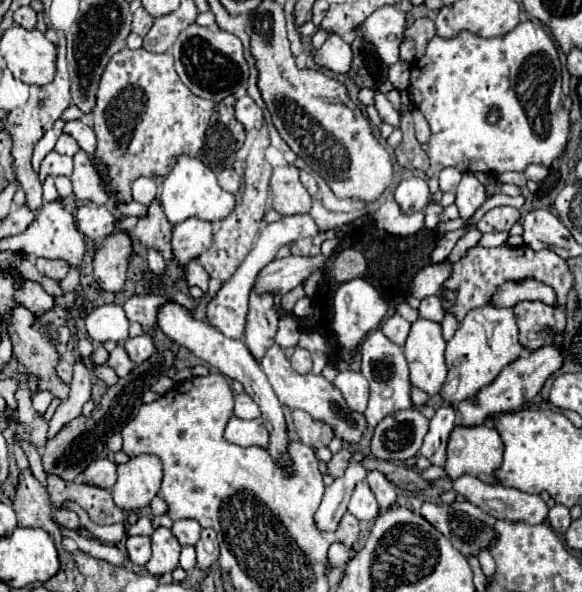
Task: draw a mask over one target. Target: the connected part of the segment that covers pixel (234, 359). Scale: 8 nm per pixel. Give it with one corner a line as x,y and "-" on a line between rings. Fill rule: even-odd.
167,300
167,302
163,302
163,304
159,306
159,310
157,310
157,328
161,328
163,334
165,334
171,342
175,342
175,344
179,344
179,346
191,350
197,358
201,358
203,362
211,364
213,368
217,368
217,370
219,370
221,374
225,374
227,378
237,380
237,382
243,384
245,392
259,404
259,408
261,408
261,412
263,412
261,420
265,422
265,426
267,426
267,430
269,430
269,434
271,434
269,454
271,454
279,464
287,466
289,460
287,460
287,456
285,456
285,448
287,448
287,444
289,444
289,438
287,438
287,430
285,430
285,418
283,418
281,402
277,400
277,396
275,396
271,384
267,382
267,376
263,374
259,362
253,358
253,354
251,354
251,352
247,350
247,346
243,344
243,340
233,340
233,338
223,336
223,334
221,334
219,330
215,330
213,326
209,326
209,324
199,322
197,318
193,318
193,314
191,314
185,306
175,304
173,300

